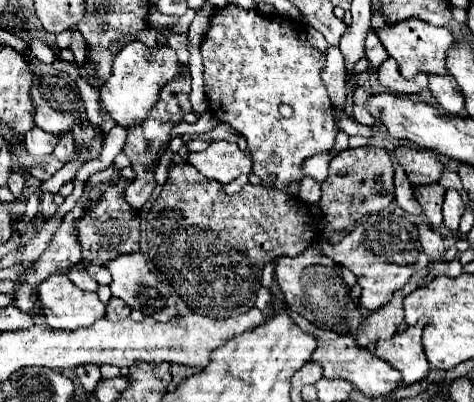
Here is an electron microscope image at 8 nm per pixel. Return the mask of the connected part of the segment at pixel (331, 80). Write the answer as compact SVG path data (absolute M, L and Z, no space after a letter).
M329 45L325 57L327 57L327 63L323 67L321 77L325 81L325 87L329 91L333 107L337 111L343 111L343 107L345 107L345 81L343 81L345 67L343 67L343 57L341 57L339 47Z

